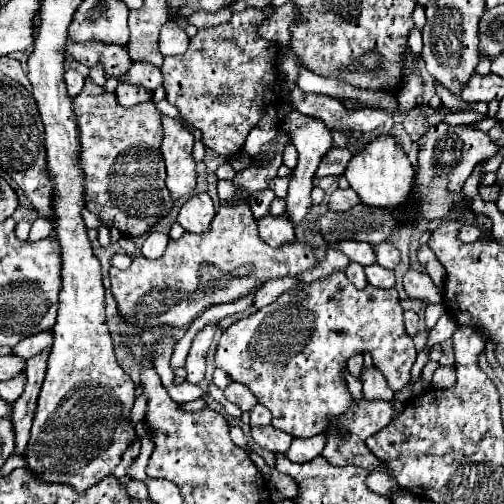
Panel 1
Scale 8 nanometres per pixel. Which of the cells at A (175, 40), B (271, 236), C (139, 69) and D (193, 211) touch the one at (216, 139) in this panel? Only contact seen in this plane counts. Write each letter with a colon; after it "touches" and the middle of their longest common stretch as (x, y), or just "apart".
A: touches (179, 54)
B: apart
C: touches (161, 75)
D: apart

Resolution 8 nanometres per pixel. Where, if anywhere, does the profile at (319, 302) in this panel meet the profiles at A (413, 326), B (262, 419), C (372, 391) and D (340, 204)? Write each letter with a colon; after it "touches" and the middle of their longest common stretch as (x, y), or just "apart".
A: touches (404, 326)
B: touches (268, 410)
C: touches (384, 378)
D: apart

